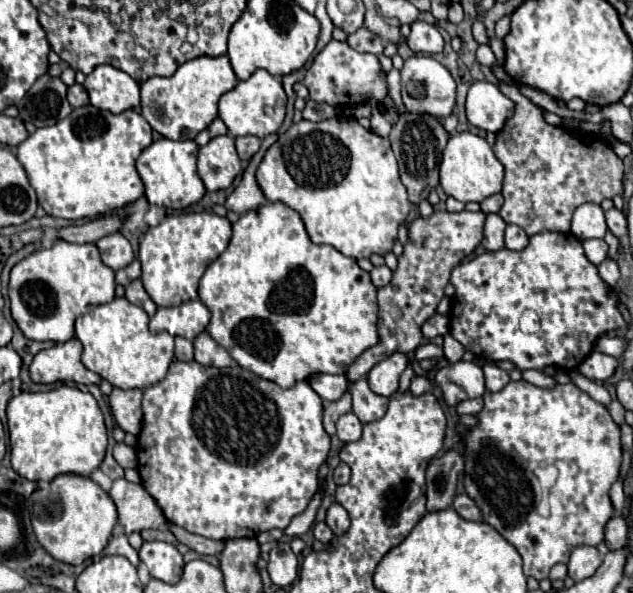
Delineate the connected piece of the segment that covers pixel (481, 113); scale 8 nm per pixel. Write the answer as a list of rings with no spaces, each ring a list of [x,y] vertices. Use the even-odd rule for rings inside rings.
[[[475,81],[467,93],[467,119],[471,125],[499,133],[505,121],[513,115],[513,101],[507,99],[495,83]]]

